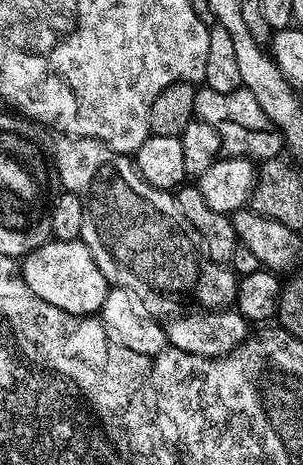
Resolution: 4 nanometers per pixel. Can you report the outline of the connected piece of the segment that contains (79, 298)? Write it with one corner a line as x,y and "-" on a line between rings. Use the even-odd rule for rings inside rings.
56,239
43,244
37,251
23,256
22,274
30,289
42,301
58,305
66,313
95,316
104,306
110,284
90,249
80,239
62,241

